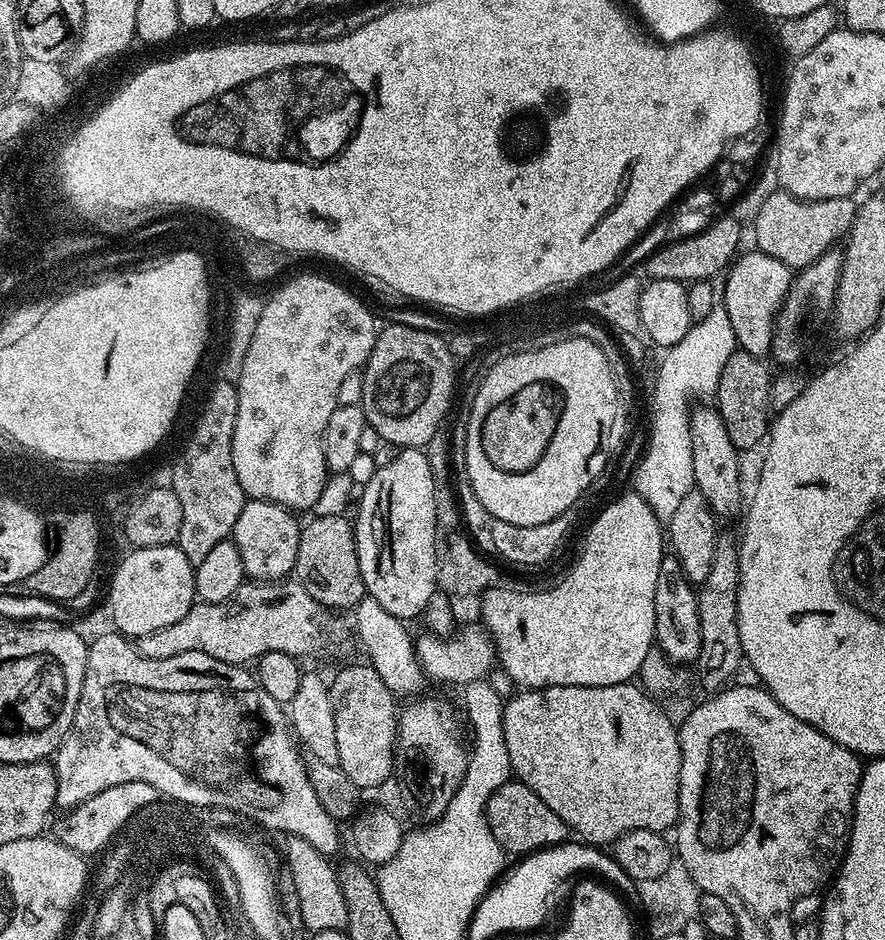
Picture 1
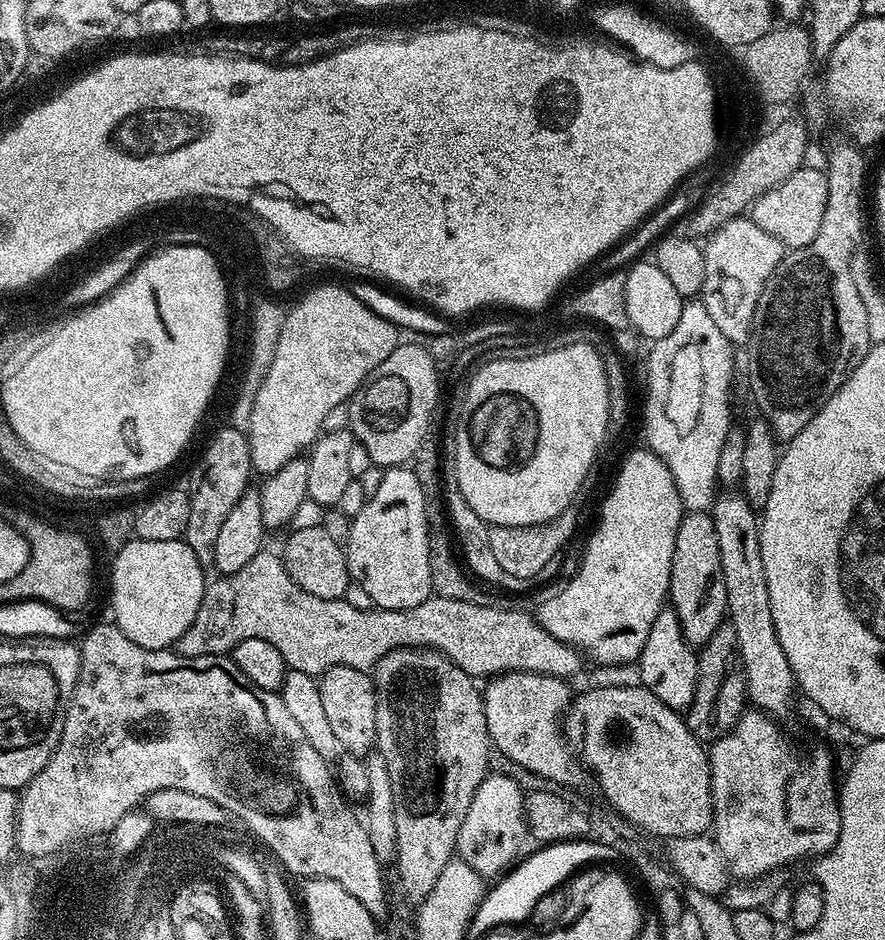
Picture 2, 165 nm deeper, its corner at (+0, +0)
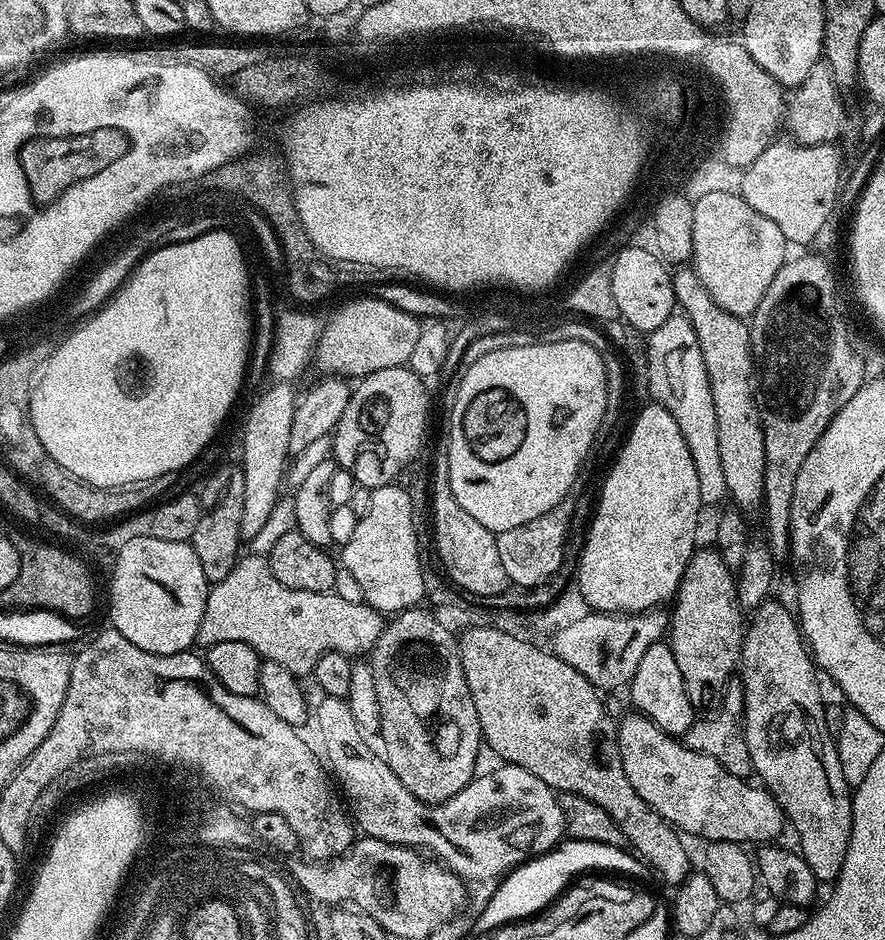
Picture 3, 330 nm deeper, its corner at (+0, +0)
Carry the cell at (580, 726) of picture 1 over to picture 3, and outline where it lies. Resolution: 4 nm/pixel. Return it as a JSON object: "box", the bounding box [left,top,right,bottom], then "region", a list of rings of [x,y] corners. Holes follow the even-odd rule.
{"box":[616,714,786,846],"region":[[[631,714],[624,721],[619,721],[616,738],[620,747],[622,769],[637,791],[638,798],[644,799],[651,808],[664,820],[681,833],[701,836],[704,840],[730,842],[741,846],[763,846],[769,842],[779,841],[780,831],[786,828],[786,817],[780,803],[771,792],[763,786],[751,788],[749,781],[743,776],[730,774],[714,758],[706,758],[706,754],[698,754],[687,748],[677,737],[663,732],[650,718],[639,714]]]}

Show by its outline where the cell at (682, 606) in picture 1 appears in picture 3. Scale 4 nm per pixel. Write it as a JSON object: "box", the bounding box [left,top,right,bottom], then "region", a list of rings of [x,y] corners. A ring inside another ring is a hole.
{"box":[630,642,697,738],"region":[[[661,642],[650,646],[650,650],[646,650],[646,654],[642,654],[642,662],[638,662],[638,670],[634,674],[630,685],[632,691],[632,704],[639,715],[650,718],[650,722],[654,722],[654,726],[658,726],[670,736],[677,738],[683,737],[686,730],[690,730],[692,721],[697,719],[697,709],[693,708],[690,698],[686,694],[686,682],[682,682],[682,670],[678,670],[678,661],[675,660],[672,653],[671,643]]]}

